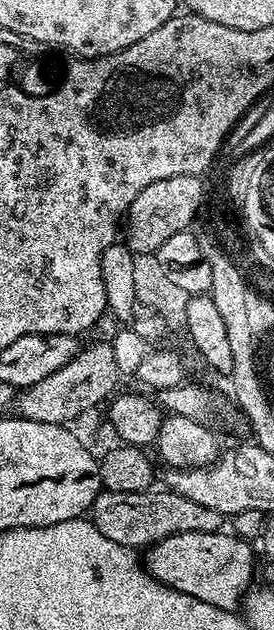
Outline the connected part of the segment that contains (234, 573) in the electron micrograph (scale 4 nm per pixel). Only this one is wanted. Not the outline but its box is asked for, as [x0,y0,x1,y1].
[146,530,256,612]

